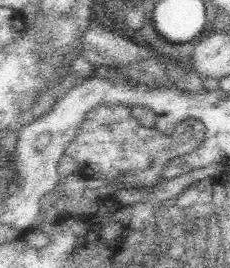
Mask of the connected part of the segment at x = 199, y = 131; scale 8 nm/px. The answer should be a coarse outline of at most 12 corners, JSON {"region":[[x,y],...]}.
{"region":[[94,105],[65,154],[92,184],[156,186],[198,148],[195,119],[170,135],[129,106]]}

